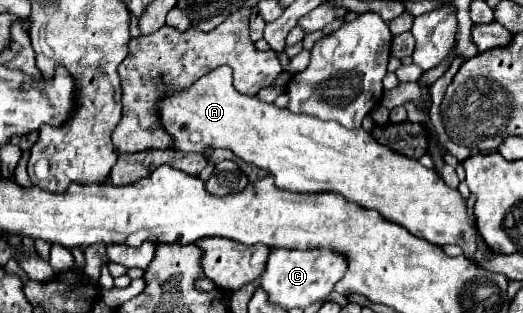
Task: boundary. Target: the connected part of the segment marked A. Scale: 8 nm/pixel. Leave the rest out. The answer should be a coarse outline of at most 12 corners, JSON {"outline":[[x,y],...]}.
{"outline":[[230,67],[158,101],[178,151],[230,149],[276,187],[338,193],[477,249],[434,169],[364,129],[238,93]]}

